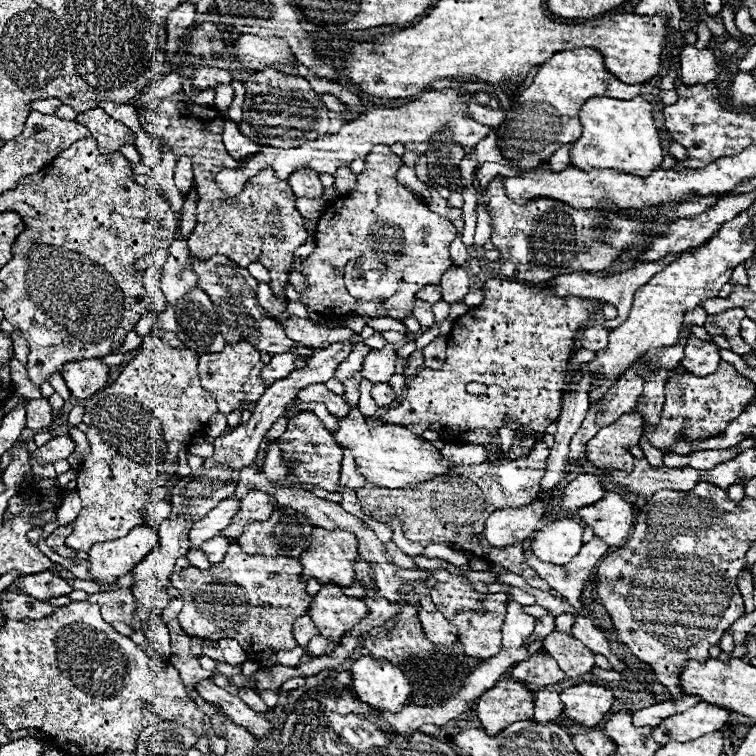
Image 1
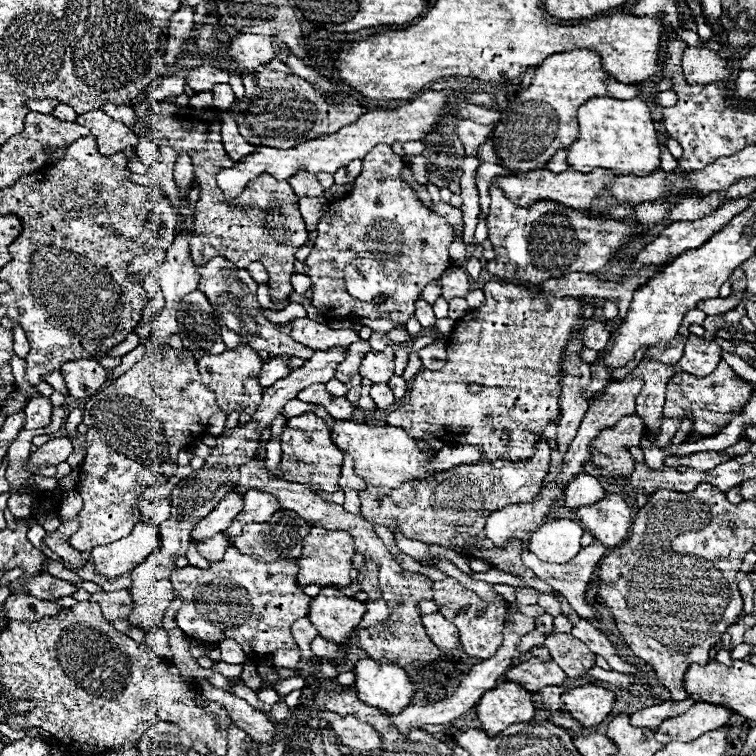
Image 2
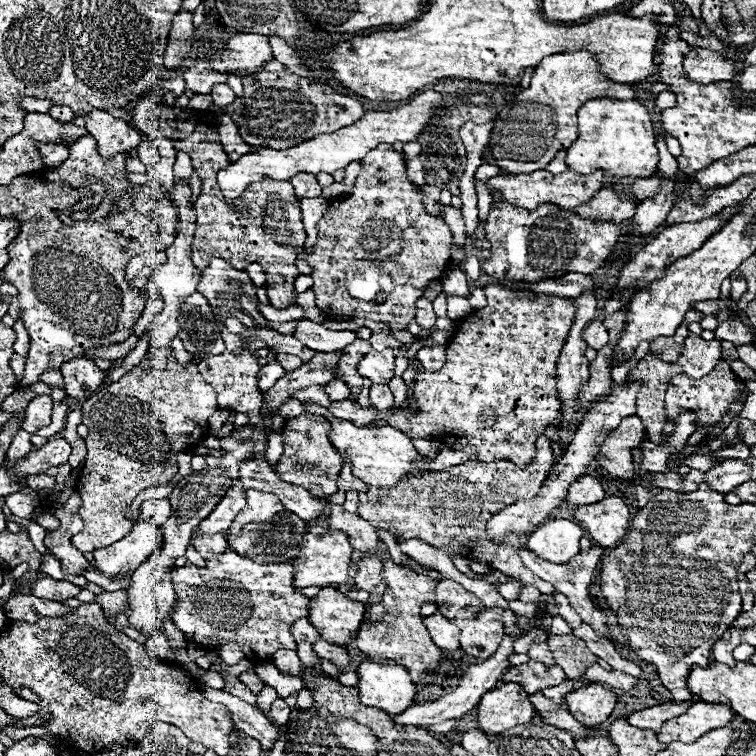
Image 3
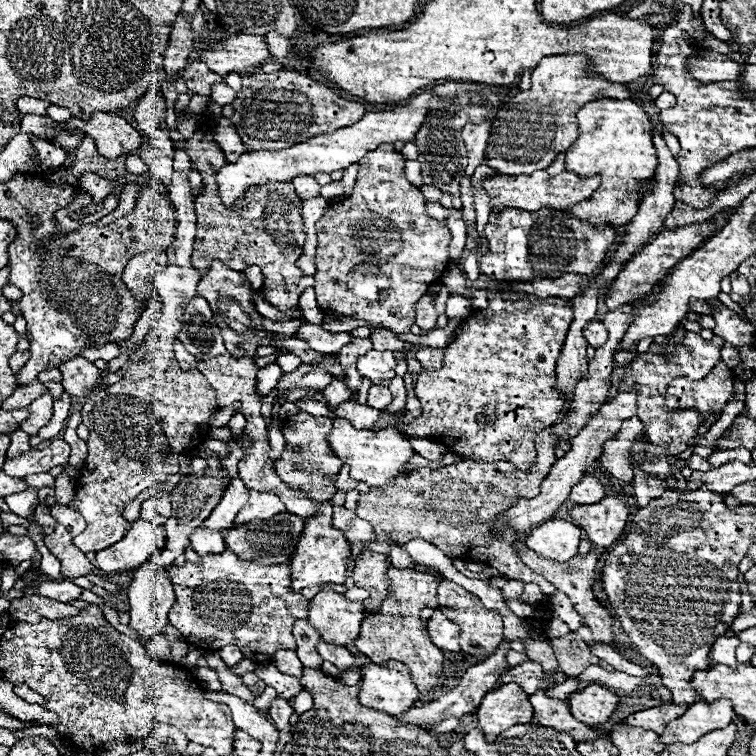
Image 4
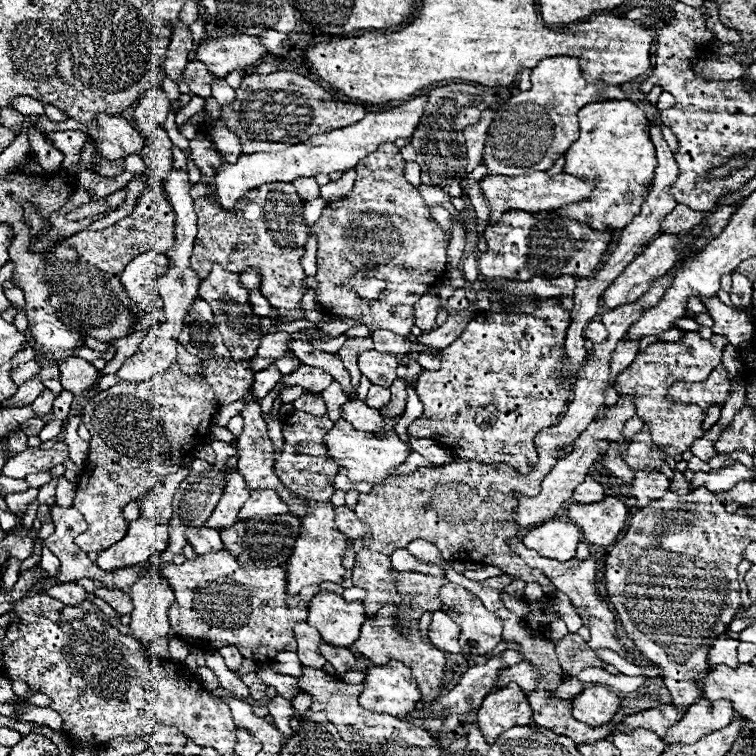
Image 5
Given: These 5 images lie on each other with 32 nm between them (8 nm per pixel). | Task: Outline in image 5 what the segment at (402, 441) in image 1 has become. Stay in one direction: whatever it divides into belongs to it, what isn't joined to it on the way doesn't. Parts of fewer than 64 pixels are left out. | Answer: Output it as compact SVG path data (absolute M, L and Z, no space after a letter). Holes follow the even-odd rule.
M336 420L334 428L324 436L324 442L328 446L328 456L338 460L340 466L348 468L348 476L354 482L368 482L372 486L384 484L388 474L394 472L398 466L402 466L406 462L406 458L410 456L410 444L402 442L398 438L398 434L394 430L386 430L380 436L372 434L372 432L362 432L362 430L354 430L346 420Z

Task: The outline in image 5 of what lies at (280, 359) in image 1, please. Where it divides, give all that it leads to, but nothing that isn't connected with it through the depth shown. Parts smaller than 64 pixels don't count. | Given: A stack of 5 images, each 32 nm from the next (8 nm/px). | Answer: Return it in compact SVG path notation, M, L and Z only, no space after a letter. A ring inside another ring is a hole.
M268 366L266 370L260 370L256 372L256 380L252 384L252 394L256 398L264 398L278 382L280 382L280 372L274 368L274 366Z

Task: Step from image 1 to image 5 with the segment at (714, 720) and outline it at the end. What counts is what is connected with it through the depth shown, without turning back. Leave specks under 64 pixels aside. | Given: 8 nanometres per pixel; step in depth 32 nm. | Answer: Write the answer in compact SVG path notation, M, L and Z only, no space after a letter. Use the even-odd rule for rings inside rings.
M700 700L688 708L688 712L684 714L682 720L678 720L676 724L672 724L668 728L662 742L694 744L702 736L706 736L714 730L726 728L726 724L730 724L732 718L734 718L734 710L732 710L730 700L716 700L716 702Z

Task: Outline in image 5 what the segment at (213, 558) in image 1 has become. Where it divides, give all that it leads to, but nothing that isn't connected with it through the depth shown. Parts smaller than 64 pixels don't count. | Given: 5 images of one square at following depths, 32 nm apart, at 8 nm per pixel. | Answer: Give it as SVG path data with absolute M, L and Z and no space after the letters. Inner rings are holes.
M192 528L186 532L186 538L190 542L190 546L194 548L194 552L198 556L206 554L206 552L220 552L224 550L224 544L222 544L222 538L220 538L220 532L218 530L210 530L210 528Z

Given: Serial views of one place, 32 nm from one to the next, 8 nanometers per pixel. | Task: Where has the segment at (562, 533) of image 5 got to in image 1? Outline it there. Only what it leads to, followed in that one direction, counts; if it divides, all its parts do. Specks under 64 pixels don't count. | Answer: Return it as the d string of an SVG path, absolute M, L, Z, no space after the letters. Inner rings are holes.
M572 518L542 526L532 536L532 550L542 562L568 564L582 548L582 526Z

